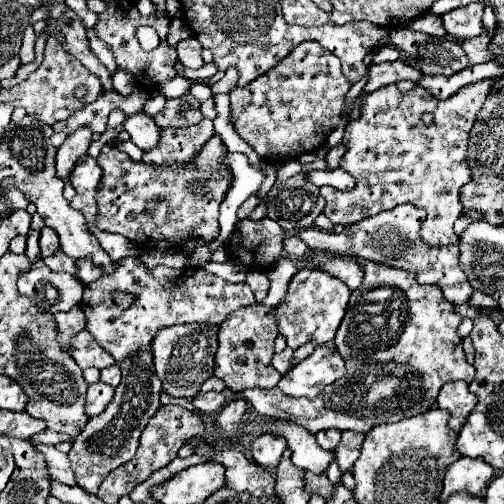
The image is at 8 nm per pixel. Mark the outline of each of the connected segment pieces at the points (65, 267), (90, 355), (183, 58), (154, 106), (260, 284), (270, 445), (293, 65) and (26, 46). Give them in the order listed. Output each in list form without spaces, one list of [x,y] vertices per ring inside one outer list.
[[[55,250],[53,256],[45,258],[45,264],[51,268],[51,270],[63,270],[63,272],[69,272],[73,276],[77,276],[77,266],[75,266],[75,258],[69,258],[65,256],[65,252],[61,250]]]
[[[87,330],[73,334],[71,342],[73,342],[71,344],[71,356],[81,368],[93,366],[93,368],[101,370],[101,368],[107,368],[115,362],[113,356],[109,356],[109,352],[105,352]]]
[[[195,36],[191,38],[185,38],[177,44],[177,56],[179,56],[179,62],[185,66],[185,68],[201,68],[203,66],[203,58],[201,58],[201,52],[203,52],[203,46],[199,44],[199,40]]]
[[[151,92],[149,98],[147,98],[147,102],[145,102],[143,112],[149,114],[149,116],[157,116],[157,114],[163,110],[165,102],[167,102],[167,98],[165,98],[163,94],[159,94],[159,92]]]
[[[247,272],[247,280],[245,280],[253,294],[255,294],[255,300],[257,302],[263,302],[263,298],[267,296],[267,290],[269,290],[269,278],[265,272]]]
[[[263,434],[251,442],[253,460],[259,466],[265,466],[269,470],[277,468],[283,452],[285,452],[285,440],[277,440],[277,436],[265,436]]]
[[[303,42],[245,88],[237,86],[229,92],[233,128],[261,160],[281,166],[305,152],[319,150],[329,132],[349,120],[343,108],[353,110],[363,102],[363,98],[347,102],[349,88],[351,82],[343,76],[339,58],[317,42]]]
[[[29,26],[25,30],[25,38],[23,38],[23,46],[21,46],[21,64],[27,64],[27,62],[33,62],[35,60],[35,54],[33,54],[33,44],[35,44],[35,32],[33,32],[33,26]]]

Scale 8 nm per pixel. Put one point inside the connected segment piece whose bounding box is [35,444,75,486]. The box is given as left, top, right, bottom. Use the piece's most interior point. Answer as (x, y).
(59, 466)

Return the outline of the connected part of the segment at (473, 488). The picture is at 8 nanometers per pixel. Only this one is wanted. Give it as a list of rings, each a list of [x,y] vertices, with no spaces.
[[[459,458],[445,472],[441,502],[457,492],[469,492],[473,496],[483,494],[493,474],[495,470],[489,468],[489,464],[485,464],[481,458]]]

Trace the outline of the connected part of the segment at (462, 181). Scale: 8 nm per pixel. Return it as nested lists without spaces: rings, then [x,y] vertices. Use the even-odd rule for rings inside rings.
[[[493,80],[469,84],[449,100],[439,100],[421,86],[415,86],[409,96],[401,96],[395,86],[385,86],[367,94],[361,116],[349,120],[343,134],[343,146],[347,152],[341,158],[341,166],[353,174],[357,184],[349,192],[323,186],[321,196],[327,200],[325,216],[333,224],[349,226],[365,216],[409,202],[427,212],[421,226],[421,240],[427,246],[459,244],[459,238],[453,232],[453,222],[463,210],[459,190],[471,182],[473,174],[467,160],[469,132],[475,124],[477,112],[487,100],[491,84]],[[425,110],[435,116],[433,126],[421,122]]]

